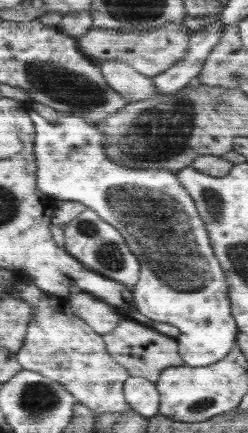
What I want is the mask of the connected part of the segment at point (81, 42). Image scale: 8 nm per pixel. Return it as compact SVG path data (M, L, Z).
M167 22L159 28L148 29L147 32L115 32L112 29L89 29L78 40L79 52L98 65L105 61L123 62L135 71L147 77L155 77L171 66L174 66L189 47L191 32L183 22Z

